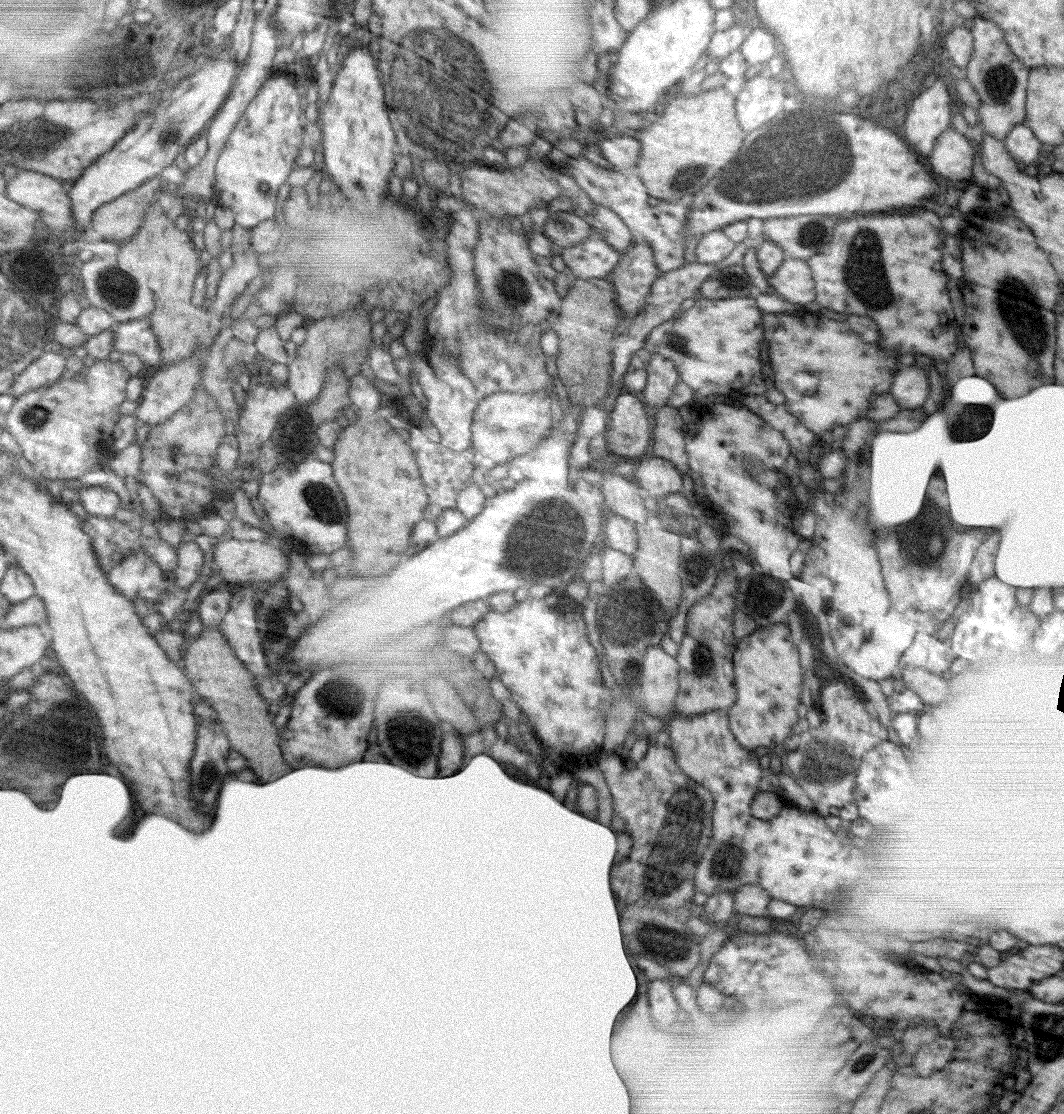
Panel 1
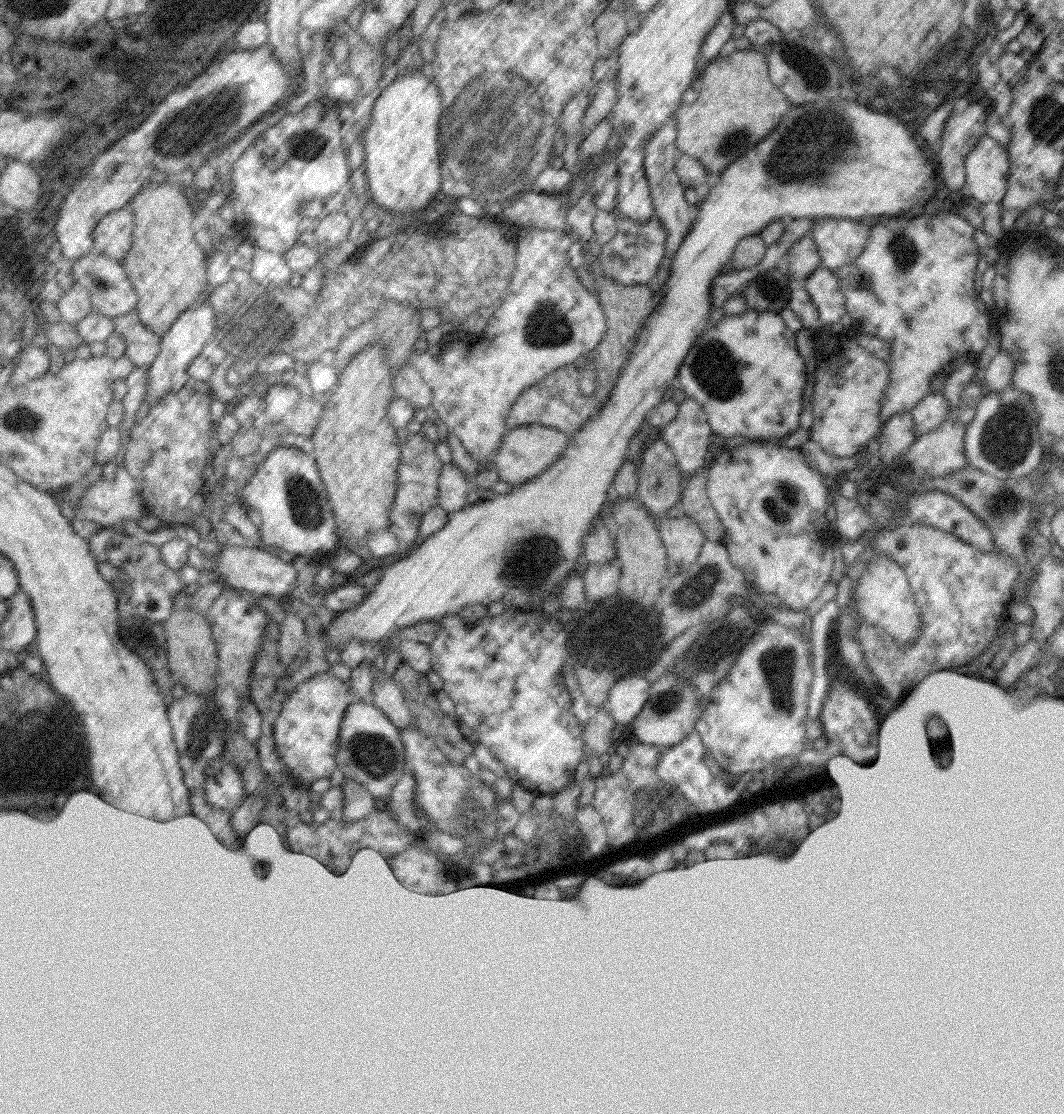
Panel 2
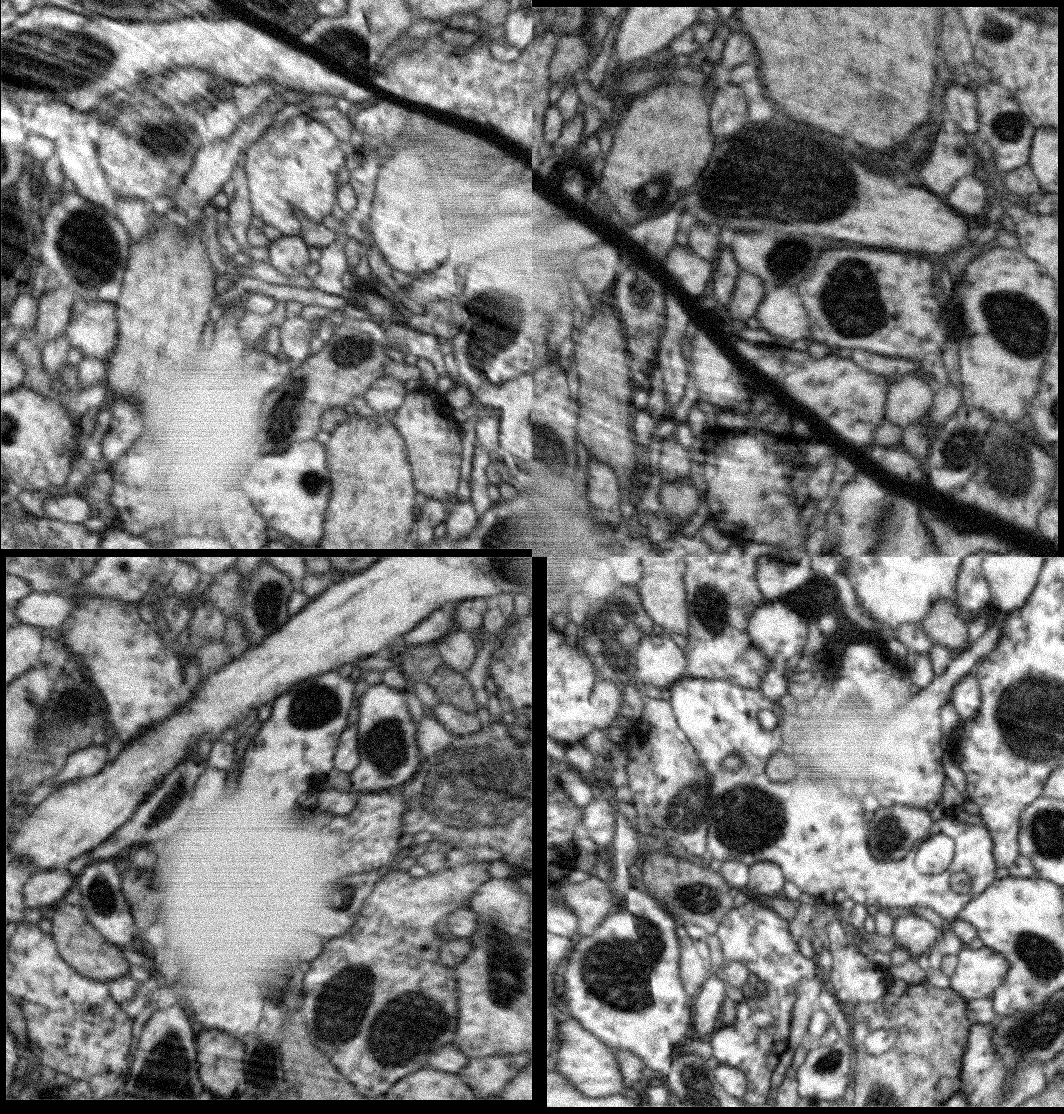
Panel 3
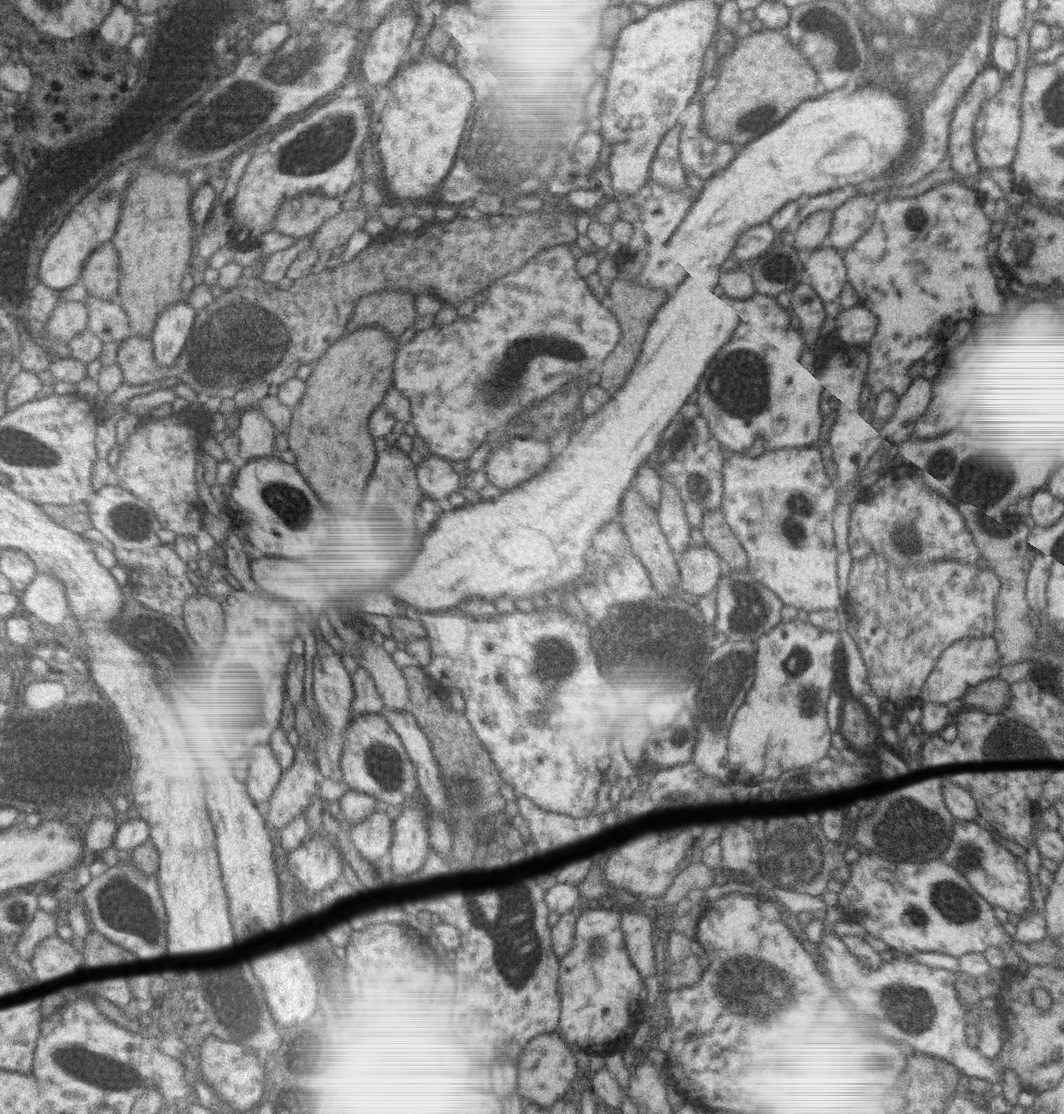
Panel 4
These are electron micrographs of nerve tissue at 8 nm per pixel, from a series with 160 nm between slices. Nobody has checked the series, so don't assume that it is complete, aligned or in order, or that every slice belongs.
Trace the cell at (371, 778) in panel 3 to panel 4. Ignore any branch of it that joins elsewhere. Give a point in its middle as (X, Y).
(375, 757)

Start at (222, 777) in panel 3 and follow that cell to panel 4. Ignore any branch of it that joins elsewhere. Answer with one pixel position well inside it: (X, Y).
(264, 769)

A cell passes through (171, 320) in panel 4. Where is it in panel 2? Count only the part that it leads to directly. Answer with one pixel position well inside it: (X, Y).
(171, 371)

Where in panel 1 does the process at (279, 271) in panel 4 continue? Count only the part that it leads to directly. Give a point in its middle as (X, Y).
(246, 266)

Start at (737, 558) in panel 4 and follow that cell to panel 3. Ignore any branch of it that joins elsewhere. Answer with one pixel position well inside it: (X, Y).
(673, 463)

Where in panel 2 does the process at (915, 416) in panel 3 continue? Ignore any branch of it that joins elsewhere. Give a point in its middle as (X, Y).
(931, 412)

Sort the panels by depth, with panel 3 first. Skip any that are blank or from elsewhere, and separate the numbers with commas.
3, 1, 2, 4

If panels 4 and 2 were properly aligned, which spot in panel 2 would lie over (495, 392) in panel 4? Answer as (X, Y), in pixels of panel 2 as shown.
(508, 386)

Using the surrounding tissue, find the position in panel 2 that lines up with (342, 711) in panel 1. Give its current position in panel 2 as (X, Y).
(312, 729)

